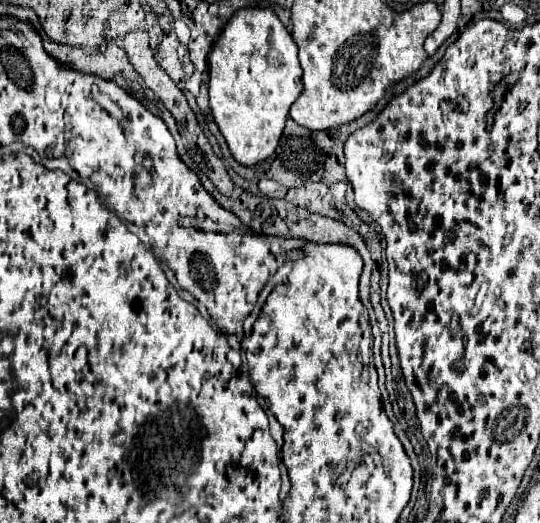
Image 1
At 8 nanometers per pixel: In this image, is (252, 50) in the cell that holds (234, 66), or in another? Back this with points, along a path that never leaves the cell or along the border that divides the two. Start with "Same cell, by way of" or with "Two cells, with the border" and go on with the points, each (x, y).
Same cell, by way of (235, 52)

